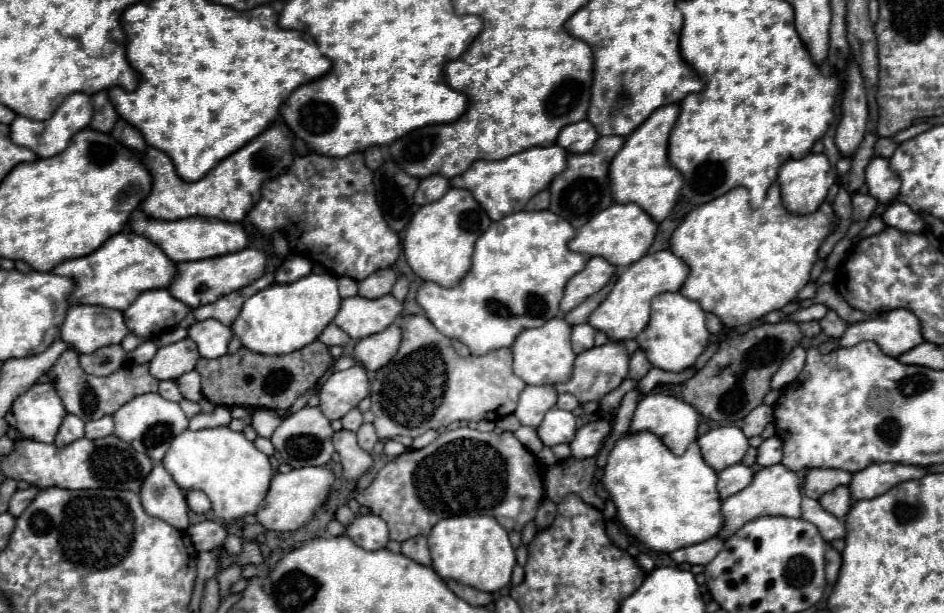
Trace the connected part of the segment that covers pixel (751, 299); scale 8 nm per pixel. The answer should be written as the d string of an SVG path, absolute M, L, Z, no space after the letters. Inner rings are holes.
M774 183L768 189L768 195L762 203L762 207L752 209L748 191L744 187L736 187L696 209L692 209L682 225L672 233L670 249L688 263L690 275L680 289L684 297L692 297L694 301L700 301L704 311L716 313L722 321L723 334L728 333L727 328L750 323L754 319L764 317L770 311L782 309L790 301L796 299L798 291L810 281L812 265L818 259L818 249L822 241L834 231L836 225L836 211L830 203L822 203L814 213L796 215L790 213L780 199L780 187Z

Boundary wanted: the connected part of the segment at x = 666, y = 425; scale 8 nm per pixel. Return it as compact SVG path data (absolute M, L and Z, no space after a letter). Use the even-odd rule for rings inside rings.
M654 391L654 393L646 393L638 401L638 407L636 407L634 415L632 415L632 421L630 421L630 427L628 427L626 435L638 435L638 433L650 431L656 437L660 437L664 441L664 445L668 445L668 449L672 449L672 453L680 455L698 437L696 435L698 423L700 423L700 415L698 415L698 411L692 405L684 403L680 397Z

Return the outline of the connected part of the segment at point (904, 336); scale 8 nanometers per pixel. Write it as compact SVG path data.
M894 309L888 315L852 323L838 339L836 349L854 347L860 341L874 341L884 355L900 357L902 353L924 343L920 319L908 309Z

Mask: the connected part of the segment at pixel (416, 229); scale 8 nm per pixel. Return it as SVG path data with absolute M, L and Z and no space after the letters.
M450 189L442 199L422 205L406 227L404 255L422 281L454 287L470 269L474 241L490 227L490 217L466 189Z

